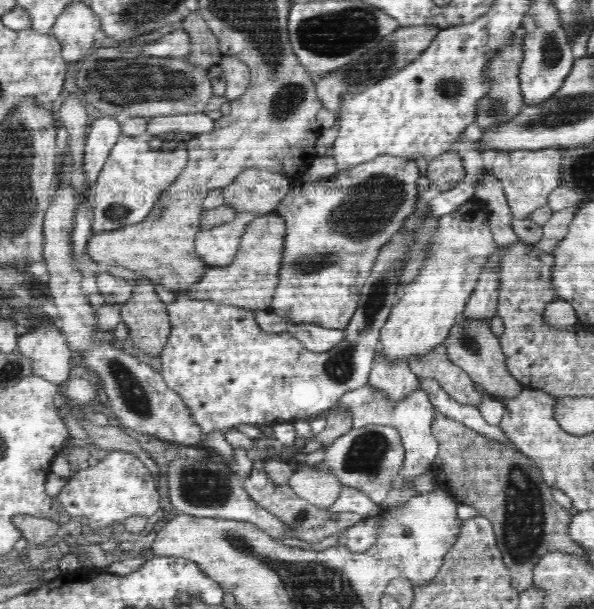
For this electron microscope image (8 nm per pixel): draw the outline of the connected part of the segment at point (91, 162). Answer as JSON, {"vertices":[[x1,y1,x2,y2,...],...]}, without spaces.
{"vertices":[[103,115,93,120,88,128,84,171,88,175,90,199,92,199,92,189,101,175,107,157,122,135,120,121,115,117]]}

